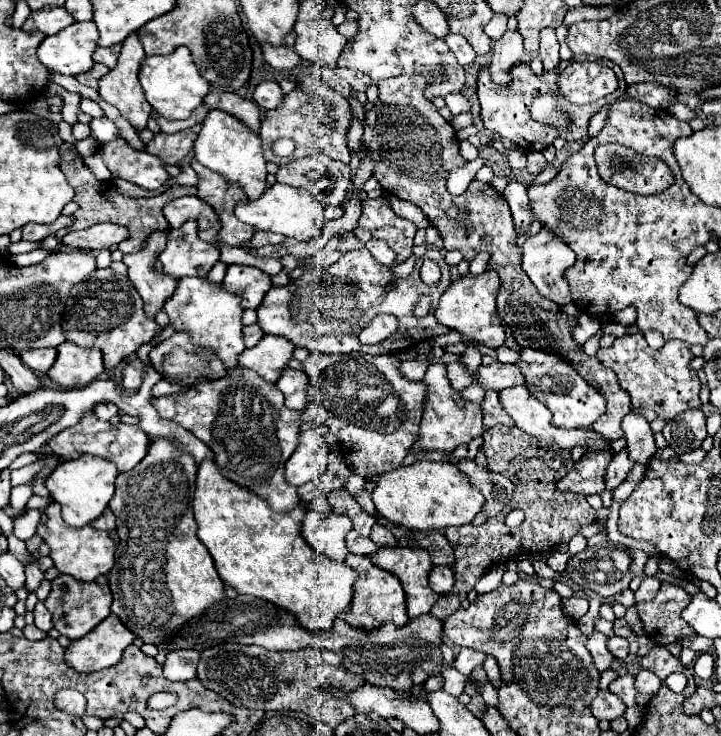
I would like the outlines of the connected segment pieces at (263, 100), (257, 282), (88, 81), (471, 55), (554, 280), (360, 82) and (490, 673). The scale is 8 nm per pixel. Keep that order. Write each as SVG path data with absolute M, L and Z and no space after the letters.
M263 81L261 85L257 85L257 89L253 93L253 99L255 99L255 103L261 109L273 109L273 107L281 105L283 91L281 91L279 83L275 83L275 81Z
M231 265L223 279L223 287L241 297L241 309L257 309L265 293L271 289L271 277L255 267Z
M95 63L95 67L93 67L91 71L77 75L77 81L79 81L81 85L87 85L87 87L91 87L91 89L97 89L97 81L99 81L105 73L109 73L109 67L101 65L101 63Z
M449 33L447 37L445 37L445 41L447 41L447 45L449 45L449 49L453 51L453 55L457 57L457 63L459 65L469 65L473 59L475 59L475 51L469 47L469 43L461 37L461 35L453 35L453 33Z
M545 227L533 235L533 237L527 237L523 241L523 255L521 255L521 267L525 269L527 277L533 281L533 285L539 289L541 295L549 297L553 303L557 305L567 305L571 303L571 293L569 293L569 283L567 279L563 277L563 271L569 269L573 263L575 263L575 253L573 249L555 233L547 231Z
M335 67L333 69L341 79L345 79L355 93L363 93L367 89L367 85L371 83L371 79L359 71L353 71L353 69L343 69L343 67Z
M487 655L485 657L485 671L487 671L487 677L489 677L489 681L497 687L499 685L499 679L501 679L501 675L499 675L499 665L497 665L497 659L495 657L491 657L491 655Z

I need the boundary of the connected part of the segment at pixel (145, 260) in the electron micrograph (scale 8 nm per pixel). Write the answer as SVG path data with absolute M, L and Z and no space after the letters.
M155 231L155 235L151 233L145 243L145 249L133 255L125 255L123 263L129 267L129 279L143 299L145 315L155 317L157 311L161 311L163 303L173 295L177 281L165 273L161 275L155 271L155 261L167 243L167 235L163 231Z

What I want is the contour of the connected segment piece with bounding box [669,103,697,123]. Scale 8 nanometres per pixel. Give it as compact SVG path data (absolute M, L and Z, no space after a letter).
M677 103L677 105L673 105L673 107L669 107L669 113L673 115L673 117L677 117L677 119L681 119L681 121L691 121L691 119L695 119L697 117L697 113L695 111L691 111L689 107L685 107L685 105L681 105L681 103Z

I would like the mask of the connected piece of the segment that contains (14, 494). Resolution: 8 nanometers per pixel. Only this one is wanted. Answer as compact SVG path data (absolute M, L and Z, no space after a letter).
M31 483L12 487L10 493L11 507L14 509L24 508L32 494Z

